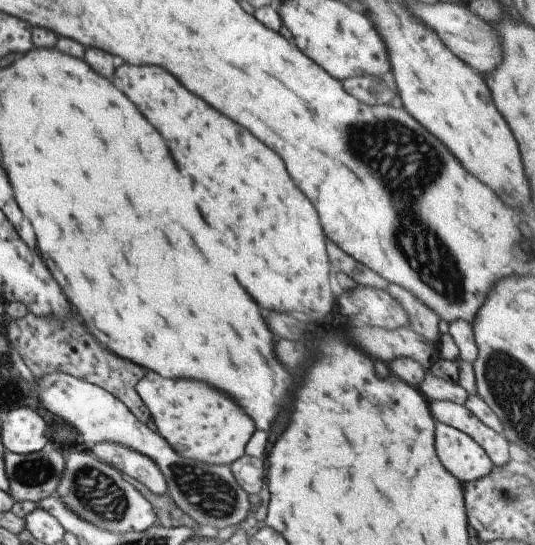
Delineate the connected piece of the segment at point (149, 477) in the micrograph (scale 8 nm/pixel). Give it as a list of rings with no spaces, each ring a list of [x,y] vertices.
[[[110,442],[98,443],[91,451],[100,461],[119,469],[124,476],[133,477],[142,485],[146,485],[152,493],[156,495],[167,493],[168,487],[164,475],[150,457],[119,443]]]

